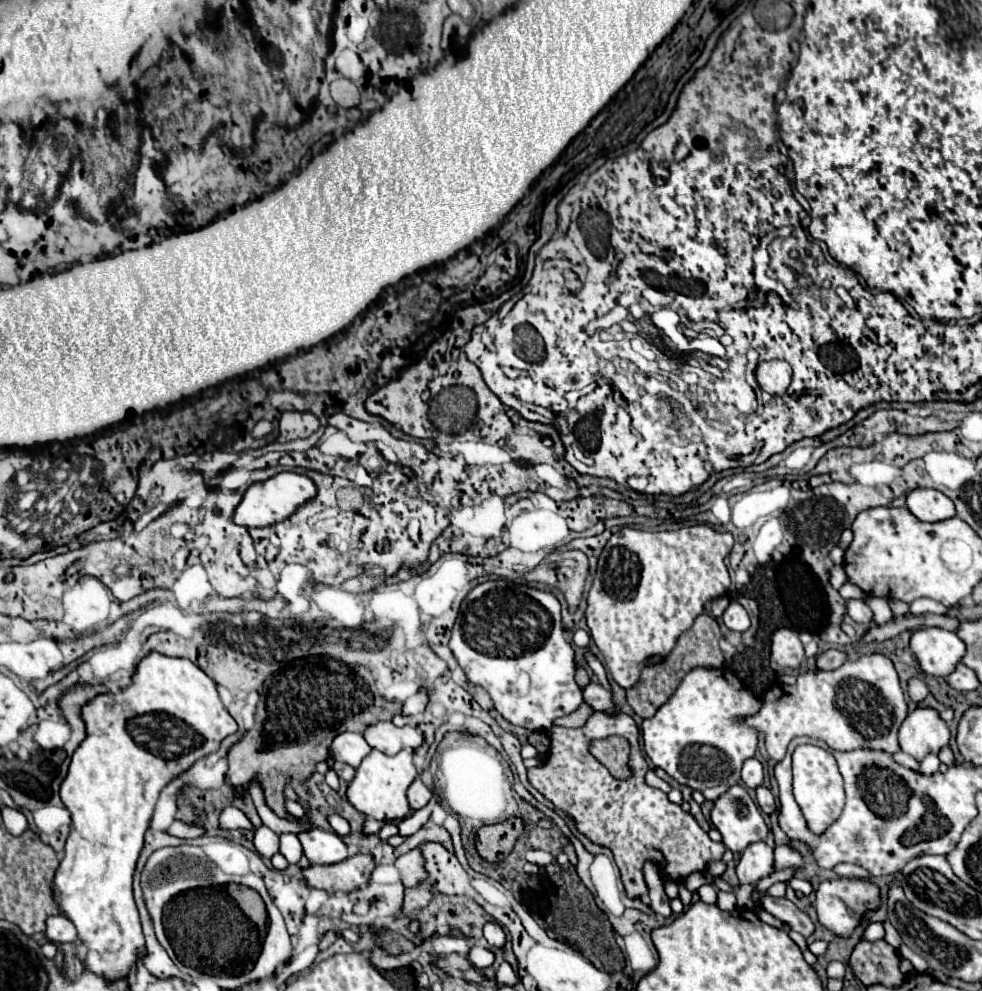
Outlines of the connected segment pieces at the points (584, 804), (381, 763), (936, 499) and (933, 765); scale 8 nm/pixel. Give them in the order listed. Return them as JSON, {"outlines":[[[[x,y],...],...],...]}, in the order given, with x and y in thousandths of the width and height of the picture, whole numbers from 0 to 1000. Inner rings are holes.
{"outlines":[[[[627,716],[625,720],[605,718],[591,735],[562,733],[560,757],[554,775],[538,777],[540,791],[558,807],[562,807],[566,815],[585,823],[587,834],[593,842],[597,842],[603,850],[623,858],[633,882],[633,890],[637,894],[637,902],[642,906],[658,900],[654,886],[654,872],[658,868],[670,870],[670,874],[674,876],[682,872],[682,888],[695,888],[705,880],[719,878],[721,870],[733,868],[739,858],[735,850],[725,850],[721,846],[721,842],[711,834],[705,821],[682,809],[674,797],[662,795],[656,789],[660,771],[652,759],[650,743],[650,733],[640,720],[631,716]],[[625,741],[640,745],[644,755],[644,783],[635,789],[623,785],[619,777],[601,761],[601,749]]],[[[379,757],[365,773],[360,787],[354,791],[352,803],[354,809],[373,823],[379,823],[383,827],[409,827],[420,819],[413,807],[413,797],[424,783],[426,779],[420,771],[420,759],[409,757],[403,763],[393,763],[387,757]]],[[[951,492],[927,494],[923,501],[923,511],[927,513],[927,517],[933,523],[937,523],[941,527],[957,527],[957,525],[969,523],[974,519],[967,503]]],[[[945,761],[939,769],[937,769],[937,779],[939,781],[951,781],[957,775],[957,765],[955,761]]]]}

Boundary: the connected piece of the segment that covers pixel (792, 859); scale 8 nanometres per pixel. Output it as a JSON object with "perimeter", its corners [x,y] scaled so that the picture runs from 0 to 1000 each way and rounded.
{"perimeter":[[[790,854],[788,862],[788,878],[800,878],[800,876],[813,876],[817,872],[817,864],[813,858],[802,854]]]}

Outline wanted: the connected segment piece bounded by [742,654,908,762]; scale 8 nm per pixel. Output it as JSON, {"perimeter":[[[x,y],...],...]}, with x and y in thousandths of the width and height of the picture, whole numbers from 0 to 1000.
{"perimeter":[[[898,660],[876,662],[872,668],[859,668],[851,676],[827,674],[813,680],[809,698],[790,706],[776,706],[770,720],[756,729],[780,745],[780,757],[790,769],[798,765],[809,743],[827,743],[839,747],[847,757],[896,755],[906,761],[916,759],[914,735],[923,725],[925,712],[908,668]]]}

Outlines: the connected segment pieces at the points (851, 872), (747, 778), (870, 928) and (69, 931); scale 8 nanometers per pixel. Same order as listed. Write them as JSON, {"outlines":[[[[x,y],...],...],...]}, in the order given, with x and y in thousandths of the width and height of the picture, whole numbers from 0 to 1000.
{"outlines":[[[[851,872],[849,874],[849,880],[851,882],[855,882],[855,884],[868,884],[868,886],[882,886],[882,884],[886,884],[886,880],[884,878],[880,878],[880,876],[876,876],[876,874],[870,874],[870,872]]],[[[762,765],[758,769],[758,775],[756,775],[756,787],[758,787],[758,791],[762,795],[772,795],[776,791],[776,785],[778,785],[776,771],[770,765]]],[[[886,930],[882,936],[880,936],[880,942],[878,942],[878,949],[884,949],[884,951],[890,951],[890,949],[896,949],[900,947],[900,936],[896,930]]],[[[53,924],[47,928],[47,945],[57,953],[79,951],[79,940],[75,938],[75,932],[63,924]]]]}

